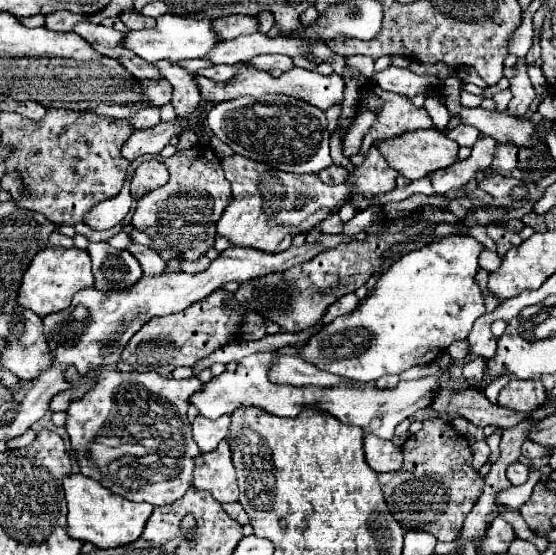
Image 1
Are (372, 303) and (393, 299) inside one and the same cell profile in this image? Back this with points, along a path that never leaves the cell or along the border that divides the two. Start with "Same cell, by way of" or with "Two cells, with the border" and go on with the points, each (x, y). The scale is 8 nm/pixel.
Same cell, by way of (383, 299)

